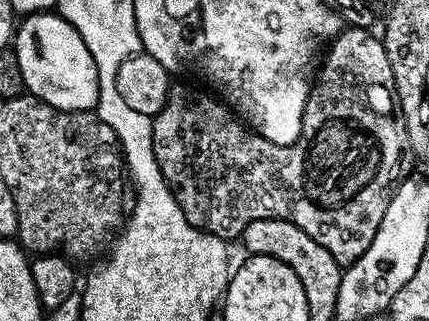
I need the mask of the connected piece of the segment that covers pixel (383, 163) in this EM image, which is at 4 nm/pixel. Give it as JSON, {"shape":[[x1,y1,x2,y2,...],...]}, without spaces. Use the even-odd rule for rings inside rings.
{"shape":[[367,28,364,29,362,34,355,34,355,86,351,86,351,82,343,82,343,78,339,78,339,74,335,74,335,66,331,66,331,62,328,62,325,58,322,59,311,92,307,95,301,132,297,136,297,140,288,146,278,146,269,140,265,140,261,135,244,125,214,93,208,92,206,89,203,89,204,91,194,90,191,86,183,86,180,90,178,87,173,96,168,96,163,109,167,112,172,110,179,118,167,118,168,116,151,118,153,152,163,173,163,178,167,181,167,187,171,190,171,195,177,200,181,212,185,212,185,220,189,224,193,224,199,230,204,230,207,234,212,234,224,240,232,240,231,238,238,239,242,235,245,219,280,218,286,222,297,224,297,228,301,228,301,232,313,236,317,240,317,244,321,244,321,248,329,251,333,256,333,260,339,262,340,267,351,266,361,257,362,253,369,248,369,244,373,242,378,226,381,224,382,217,385,216,385,210,389,207,395,190,404,177,411,174,413,170,413,167,411,167,413,155,409,144,409,132,405,128,405,120,399,107,393,68,389,64,389,56,387,55,387,49,383,46,382,37,375,35,374,38,372,34,372,31]]}

